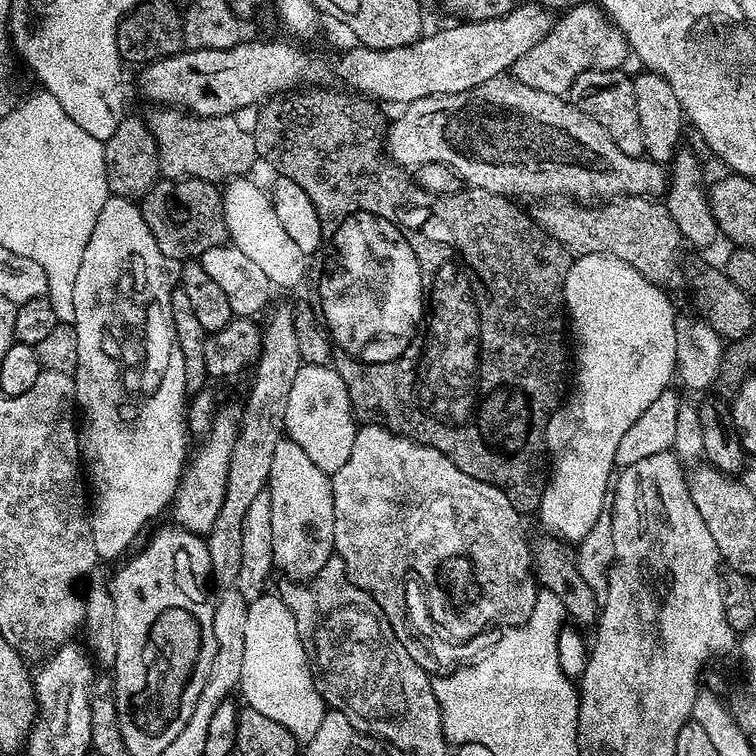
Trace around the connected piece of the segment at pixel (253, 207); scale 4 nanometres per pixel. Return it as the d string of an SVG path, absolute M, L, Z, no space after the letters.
M248 176L233 177L223 187L223 213L226 214L229 241L265 272L273 287L292 288L301 282L306 272L306 254L287 236L269 193L250 179Z

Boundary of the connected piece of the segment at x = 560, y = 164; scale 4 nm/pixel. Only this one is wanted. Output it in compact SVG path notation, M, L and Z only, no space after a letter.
M508 74L495 76L492 80L482 82L470 90L459 92L458 94L442 94L441 96L418 98L413 104L407 105L403 111L404 113L393 124L391 121L390 127L386 132L386 152L389 157L395 158L408 170L415 169L416 165L425 164L426 162L442 162L446 166L453 168L465 185L481 188L499 196L516 198L520 197L518 195L520 194L522 196L544 196L540 198L571 198L577 202L603 202L605 200L615 200L617 196L656 198L667 189L670 183L670 176L666 171L665 165L655 164L654 161L647 158L622 154L622 150L618 150L618 146L614 146L614 138L610 138L610 134L606 134L606 130L602 130L602 126L598 126L598 122L594 122L594 118L590 118L585 112L578 110L571 99L564 96L546 94L542 90L534 90L530 86L518 82Z

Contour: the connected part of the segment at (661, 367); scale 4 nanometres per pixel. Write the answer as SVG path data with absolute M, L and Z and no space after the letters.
M577 256L572 261L564 283L564 302L566 316L570 321L571 335L572 332L576 335L576 348L574 344L576 385L573 388L571 385L570 391L563 401L561 412L554 414L552 428L546 430L548 440L552 440L554 474L548 478L548 484L544 488L542 502L538 509L538 517L540 516L545 530L548 531L545 533L551 534L553 537L565 542L579 542L586 538L586 534L590 534L590 530L594 530L594 522L598 522L598 514L602 514L602 510L610 500L610 485L613 483L614 469L616 468L616 451L618 450L618 442L622 442L622 434L626 434L626 430L630 430L630 426L634 426L634 422L638 422L638 418L642 418L642 414L650 406L650 402L654 402L654 398L658 398L658 394L669 391L671 384L668 383L676 376L676 318L678 312L677 309L672 309L672 300L668 296L671 295L665 289L652 284L646 278L642 278L642 274L638 274L638 270L634 270L634 266L613 256Z

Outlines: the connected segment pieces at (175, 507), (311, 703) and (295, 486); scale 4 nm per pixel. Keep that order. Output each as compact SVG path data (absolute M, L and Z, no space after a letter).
M222 407L212 417L212 426L199 442L200 449L191 453L190 459L187 461L184 474L180 477L180 484L176 487L176 499L170 505L170 513L177 525L185 528L187 532L197 534L207 534L211 532L214 522L218 518L218 510L222 510L222 498L226 498L226 482L230 474L230 454L234 454L234 442L238 438L238 430L240 429L239 411L232 408Z
M265 594L251 601L246 614L246 655L242 661L242 678L238 689L247 707L274 718L292 737L300 741L314 738L322 722L326 705L314 686L308 669L306 650L298 638L294 614L276 594Z
M287 438L274 446L274 458L270 458L270 474L266 491L270 494L270 510L274 525L274 568L292 582L313 580L322 570L330 557L334 555L334 494L329 473L318 470L314 461L302 451L298 442Z

